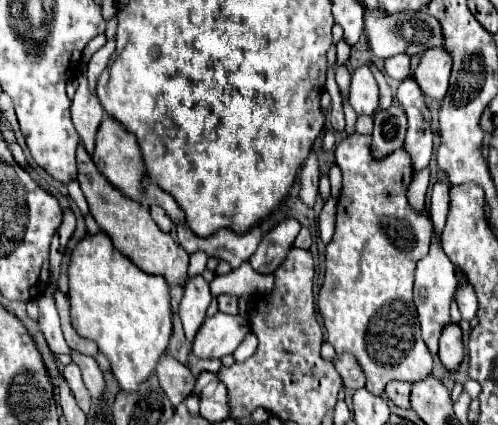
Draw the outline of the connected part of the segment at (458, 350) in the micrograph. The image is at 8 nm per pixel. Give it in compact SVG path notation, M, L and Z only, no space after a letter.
M447 324L439 342L439 358L449 372L455 372L463 362L463 340L457 324Z

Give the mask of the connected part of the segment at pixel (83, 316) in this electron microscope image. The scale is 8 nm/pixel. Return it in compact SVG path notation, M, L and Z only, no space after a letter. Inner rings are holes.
M105 232L95 236L87 234L71 254L69 264L69 302L71 302L71 324L81 338L89 338L99 346L99 352L111 362L113 376L117 378L121 390L135 392L139 384L145 382L153 372L161 356L167 352L167 344L173 332L173 312L169 284L163 276L147 274L141 268L123 256L111 244L111 238Z

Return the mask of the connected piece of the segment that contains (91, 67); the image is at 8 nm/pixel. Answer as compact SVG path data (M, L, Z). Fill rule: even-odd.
M107 40L105 46L101 46L101 48L91 56L91 60L89 60L87 64L88 84L93 94L96 93L95 84L97 84L99 76L101 76L101 72L107 68L107 62L109 62L109 58L111 58L113 52L115 52L115 40Z

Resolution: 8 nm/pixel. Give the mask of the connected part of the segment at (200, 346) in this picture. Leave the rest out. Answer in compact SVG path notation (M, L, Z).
M217 312L207 318L195 336L193 352L199 358L223 358L233 354L249 332L247 320L235 314Z

